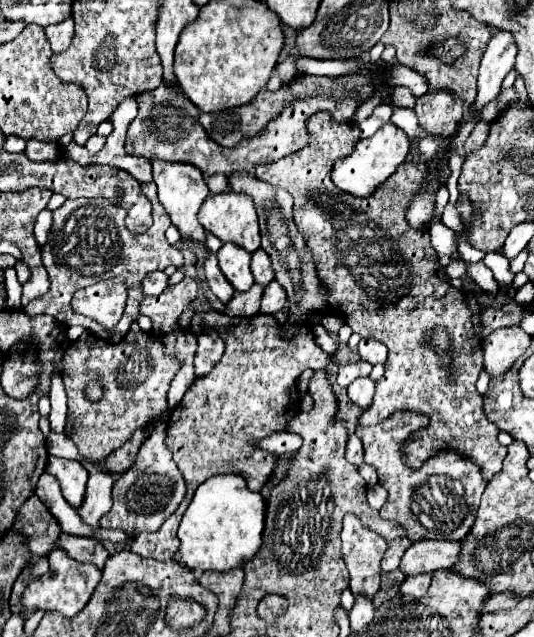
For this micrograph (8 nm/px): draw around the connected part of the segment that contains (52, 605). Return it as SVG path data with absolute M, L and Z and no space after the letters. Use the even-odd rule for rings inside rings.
M55 548L47 558L49 558L49 572L31 580L21 596L23 612L31 614L43 610L43 612L59 612L65 618L73 618L89 602L95 586L101 580L101 570L93 564L83 564L73 560L71 556L67 556L63 548Z

